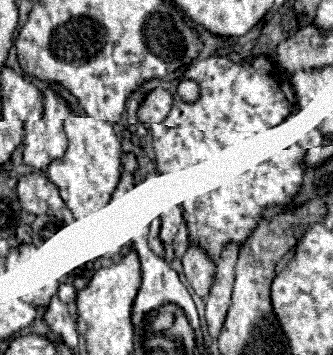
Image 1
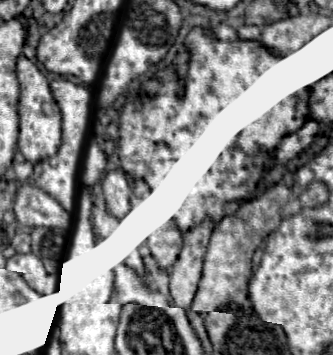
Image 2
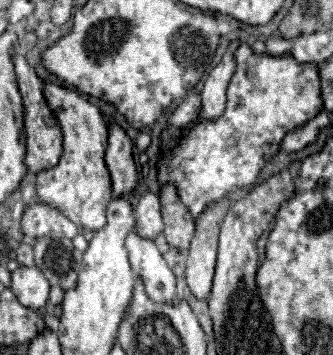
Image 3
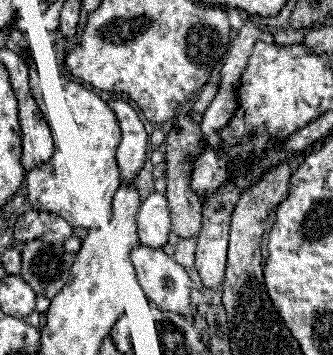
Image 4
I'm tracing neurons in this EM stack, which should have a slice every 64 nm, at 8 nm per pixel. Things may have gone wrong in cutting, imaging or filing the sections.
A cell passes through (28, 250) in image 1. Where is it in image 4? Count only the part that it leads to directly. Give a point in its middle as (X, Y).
(17, 299)

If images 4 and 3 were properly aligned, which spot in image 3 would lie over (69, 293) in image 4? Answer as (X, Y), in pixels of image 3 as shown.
(82, 290)

